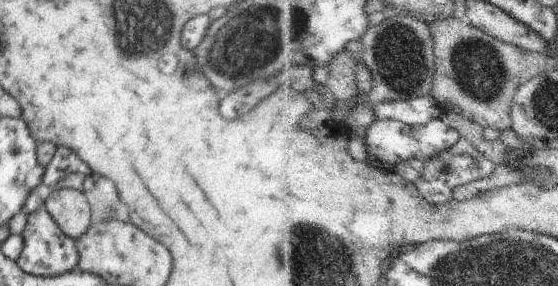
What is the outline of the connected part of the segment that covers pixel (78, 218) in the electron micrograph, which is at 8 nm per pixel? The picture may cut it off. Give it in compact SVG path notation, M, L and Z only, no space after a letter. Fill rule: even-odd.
M63 188L49 193L44 203L59 229L74 240L83 235L91 225L91 209L83 193L73 188Z

